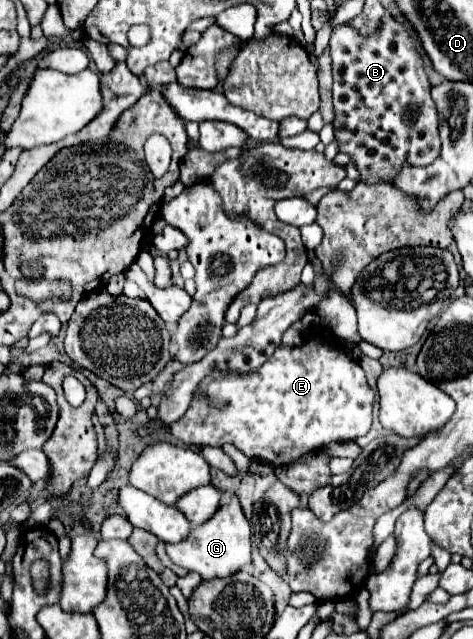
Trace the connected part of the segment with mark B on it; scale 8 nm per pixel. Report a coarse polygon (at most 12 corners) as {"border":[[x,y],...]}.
{"border":[[333,30],[335,138],[361,180],[441,150],[419,42]]}

